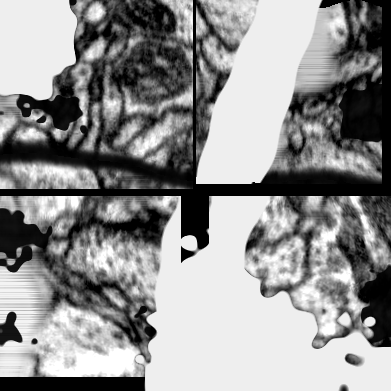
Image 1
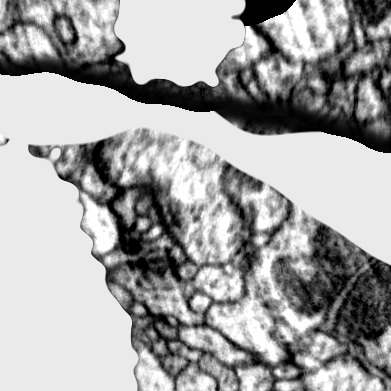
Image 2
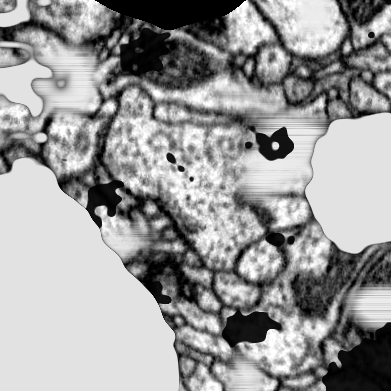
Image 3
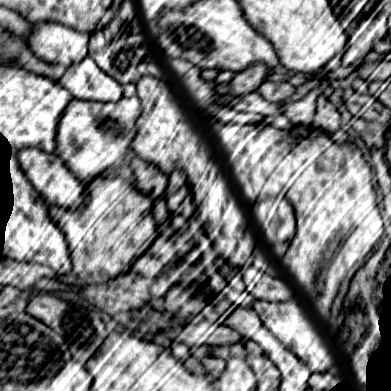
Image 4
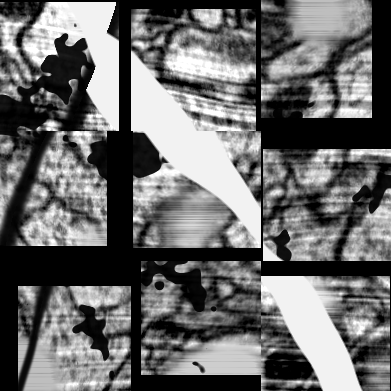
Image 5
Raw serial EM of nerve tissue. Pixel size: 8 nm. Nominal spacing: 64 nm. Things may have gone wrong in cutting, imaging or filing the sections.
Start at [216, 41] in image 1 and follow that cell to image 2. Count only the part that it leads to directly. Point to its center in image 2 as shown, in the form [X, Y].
[278, 79]

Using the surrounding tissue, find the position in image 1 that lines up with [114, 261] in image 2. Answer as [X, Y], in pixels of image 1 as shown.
[86, 228]

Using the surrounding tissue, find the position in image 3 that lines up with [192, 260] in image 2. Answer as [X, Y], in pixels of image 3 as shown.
[204, 263]

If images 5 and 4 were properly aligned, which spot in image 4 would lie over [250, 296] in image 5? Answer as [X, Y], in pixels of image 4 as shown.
[133, 304]

